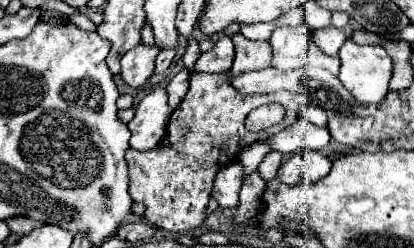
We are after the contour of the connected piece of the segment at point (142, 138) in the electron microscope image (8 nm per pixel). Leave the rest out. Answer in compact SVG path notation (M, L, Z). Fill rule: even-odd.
M154 89L152 93L148 93L136 107L134 119L128 123L128 129L132 133L130 147L138 151L156 147L166 133L170 115L172 107L168 105L166 89Z

